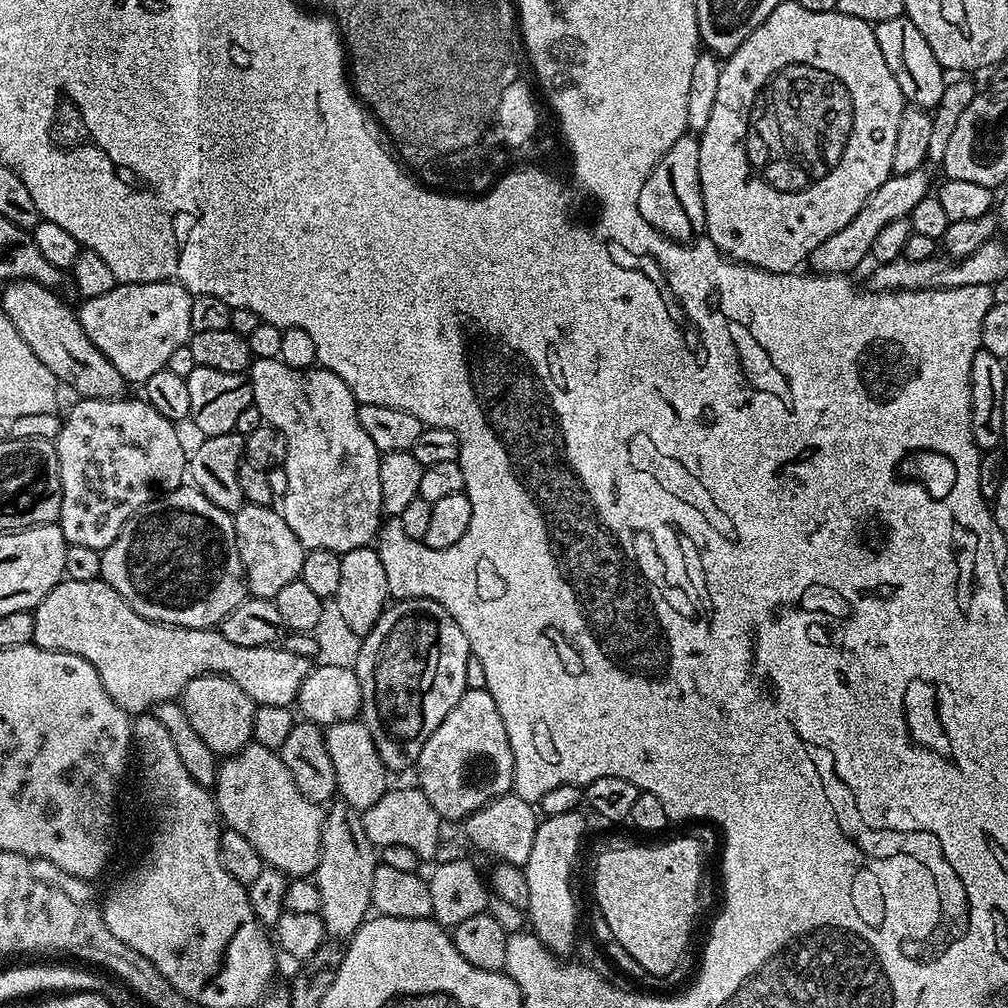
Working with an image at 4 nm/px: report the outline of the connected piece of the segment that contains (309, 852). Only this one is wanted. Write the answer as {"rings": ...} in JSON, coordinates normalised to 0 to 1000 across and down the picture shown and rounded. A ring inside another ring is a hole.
{"rings":[[[247,736],[239,746],[233,746],[215,761],[212,789],[219,814],[236,823],[256,843],[267,862],[274,862],[286,871],[306,871],[313,866],[322,803],[298,787],[275,747]]]}

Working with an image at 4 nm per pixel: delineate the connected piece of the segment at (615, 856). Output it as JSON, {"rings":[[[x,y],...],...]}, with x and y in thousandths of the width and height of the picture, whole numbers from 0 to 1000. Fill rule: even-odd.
{"rings":[[[671,829],[660,837],[623,837],[620,841],[603,841],[591,853],[591,862],[587,865],[587,885],[591,888],[590,900],[595,901],[598,911],[601,911],[606,926],[613,937],[629,950],[632,961],[637,965],[644,964],[647,968],[663,968],[671,960],[671,955],[679,948],[683,940],[683,932],[687,929],[687,916],[690,913],[690,900],[694,897],[694,868],[698,865],[698,849],[694,846],[694,837],[687,829]]]}

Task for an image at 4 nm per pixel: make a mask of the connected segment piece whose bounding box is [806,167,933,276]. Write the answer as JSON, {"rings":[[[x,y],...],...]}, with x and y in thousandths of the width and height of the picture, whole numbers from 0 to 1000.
{"rings":[[[916,166],[911,169],[903,169],[899,173],[882,175],[879,181],[875,181],[875,185],[871,185],[871,188],[867,188],[867,192],[863,192],[863,196],[859,196],[859,204],[855,204],[855,208],[851,208],[851,212],[844,220],[835,224],[835,228],[831,228],[831,232],[823,232],[823,236],[819,236],[819,240],[815,240],[815,244],[808,244],[808,248],[800,259],[801,265],[810,272],[822,274],[845,272],[845,269],[857,257],[860,259],[864,255],[867,236],[871,236],[874,228],[881,221],[887,220],[887,216],[901,216],[907,208],[907,204],[911,204],[911,200],[915,200],[915,196],[922,194],[926,183],[924,177],[921,176],[921,170],[920,166]]]}

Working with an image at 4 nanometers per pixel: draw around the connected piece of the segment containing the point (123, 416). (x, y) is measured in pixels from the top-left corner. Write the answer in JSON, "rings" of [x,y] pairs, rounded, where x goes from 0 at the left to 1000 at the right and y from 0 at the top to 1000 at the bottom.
{"rings":[[[82,395],[76,396],[74,399],[75,402],[72,403],[71,406],[68,407],[67,410],[63,410],[62,416],[60,418],[60,430],[56,433],[54,438],[56,442],[56,449],[58,450],[58,466],[60,467],[60,473],[62,474],[62,506],[60,507],[60,514],[58,517],[58,522],[62,526],[62,530],[63,531],[64,540],[72,540],[73,542],[89,542],[89,546],[97,546],[98,548],[102,548],[104,544],[109,542],[109,538],[113,538],[113,534],[117,534],[117,530],[121,526],[121,522],[125,522],[125,518],[129,513],[136,508],[138,504],[141,502],[145,502],[148,500],[150,496],[154,496],[156,492],[160,491],[162,488],[172,488],[174,484],[180,483],[184,479],[185,476],[185,444],[183,448],[183,440],[179,438],[179,433],[175,430],[176,422],[172,420],[172,418],[166,417],[165,415],[161,415],[161,411],[157,411],[157,407],[153,407],[153,403],[149,403],[147,398],[142,395],[136,395],[136,397],[127,397],[128,395],[108,395],[102,397],[101,395],[89,395],[88,397],[84,397]]]}

